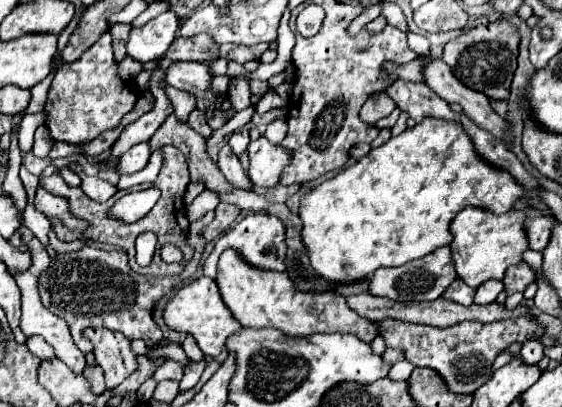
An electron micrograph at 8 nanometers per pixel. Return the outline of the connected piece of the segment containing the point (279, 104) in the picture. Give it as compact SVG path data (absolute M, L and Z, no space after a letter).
M273 88L257 102L257 106L255 106L255 110L259 112L259 114L265 114L267 110L271 110L271 108L285 108L288 106L287 100L283 100Z

